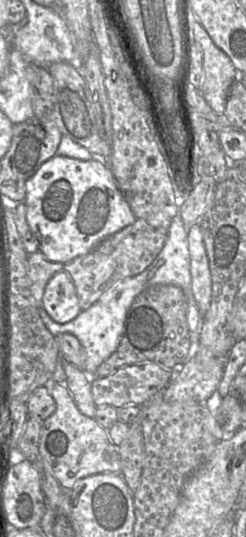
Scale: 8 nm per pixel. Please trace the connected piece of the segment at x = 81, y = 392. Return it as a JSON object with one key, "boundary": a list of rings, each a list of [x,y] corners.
{"boundary":[[[61,359],[66,374],[65,385],[72,395],[79,411],[87,417],[94,418],[96,404],[91,393],[92,379],[83,370]]]}

